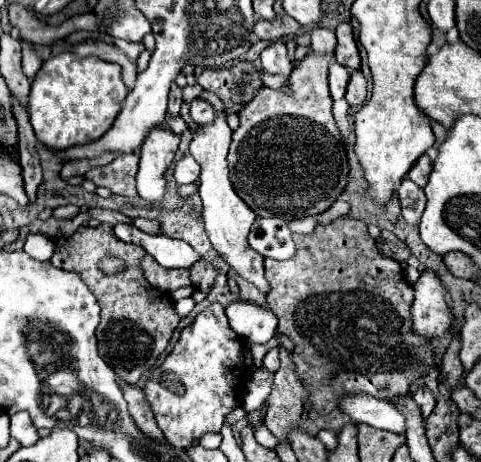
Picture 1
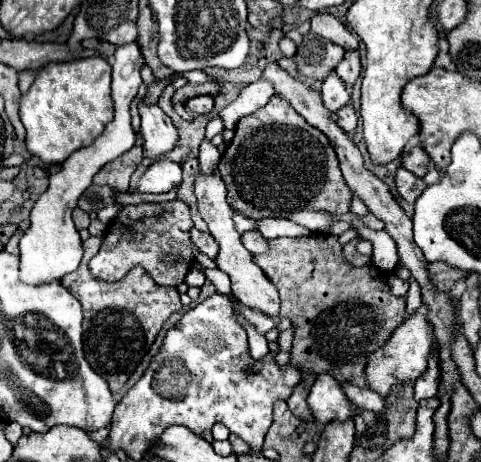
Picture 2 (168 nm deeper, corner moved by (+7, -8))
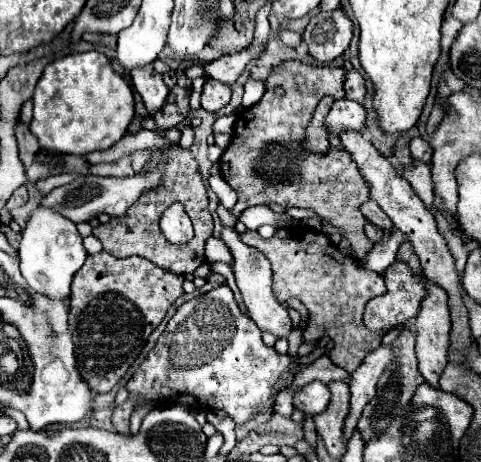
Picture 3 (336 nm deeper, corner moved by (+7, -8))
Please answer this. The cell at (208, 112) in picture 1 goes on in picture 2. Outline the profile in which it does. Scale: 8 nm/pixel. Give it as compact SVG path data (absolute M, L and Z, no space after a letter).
M196 96L196 98L186 102L186 108L192 110L196 116L210 114L212 108L214 108L214 100L212 100L212 96Z

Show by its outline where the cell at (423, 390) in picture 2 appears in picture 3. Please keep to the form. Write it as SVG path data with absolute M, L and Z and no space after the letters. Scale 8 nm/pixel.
M426 280L426 298L420 304L418 316L412 320L416 326L416 358L420 366L420 374L426 378L430 386L438 386L440 374L448 364L448 348L450 348L450 308L448 308L448 294L438 284Z

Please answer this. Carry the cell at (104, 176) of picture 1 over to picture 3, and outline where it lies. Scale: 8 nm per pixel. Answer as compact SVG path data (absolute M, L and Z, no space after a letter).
M124 156L116 162L108 162L108 164L94 164L90 166L90 174L96 176L116 176L116 178L126 178L126 176L134 176L132 164L130 164L130 156Z

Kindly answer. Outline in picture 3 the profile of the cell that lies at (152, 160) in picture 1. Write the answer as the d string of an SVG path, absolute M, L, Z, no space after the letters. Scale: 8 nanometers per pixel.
M144 64L138 68L132 68L132 80L146 104L146 110L150 114L158 112L168 96L168 86L164 84L162 74L154 70L154 64Z

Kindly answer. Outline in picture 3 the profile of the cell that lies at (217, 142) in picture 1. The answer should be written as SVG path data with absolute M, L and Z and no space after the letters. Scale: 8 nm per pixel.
M224 228L222 230L222 240L226 242L226 246L230 248L232 256L234 256L234 264L232 264L232 270L234 270L234 278L236 278L236 284L238 284L238 290L242 294L242 300L244 300L244 306L250 314L250 318L256 322L256 326L262 330L262 332L270 332L272 336L276 338L286 338L292 330L292 320L288 316L288 310L274 298L274 292L272 292L272 270L270 270L270 260L258 252L256 248L250 248L246 246L240 238L238 238L238 232L234 228Z

